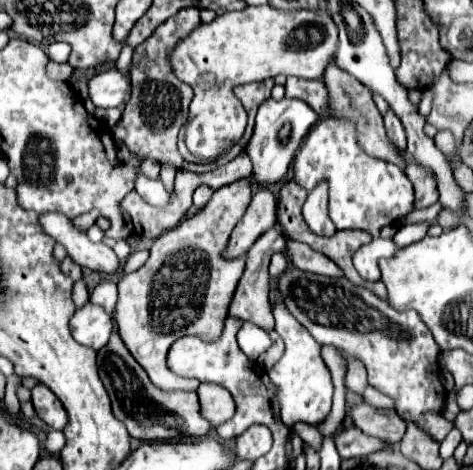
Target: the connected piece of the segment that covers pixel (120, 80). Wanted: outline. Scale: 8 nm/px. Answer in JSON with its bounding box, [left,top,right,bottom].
[88,69,128,107]

